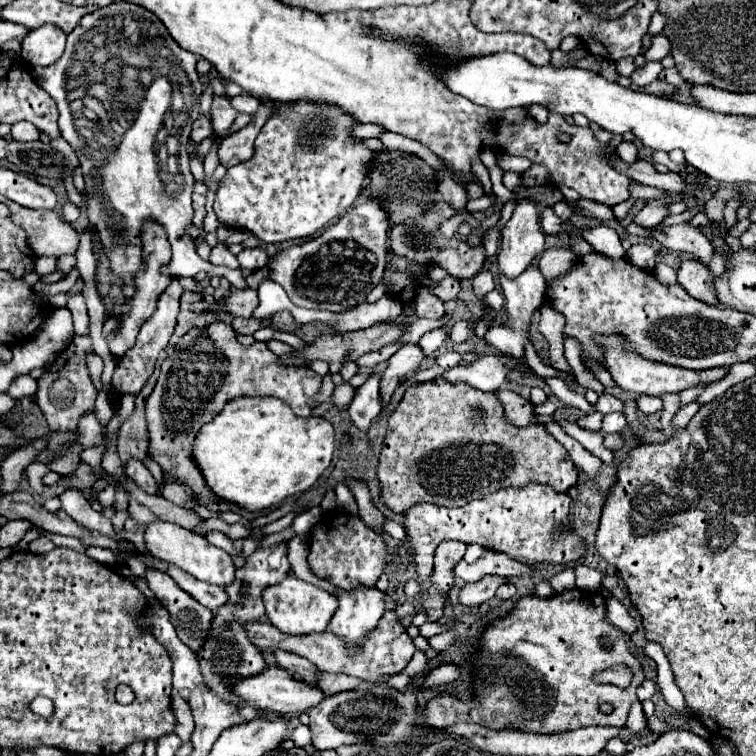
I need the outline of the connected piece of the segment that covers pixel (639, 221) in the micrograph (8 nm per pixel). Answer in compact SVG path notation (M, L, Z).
M648 201L648 205L634 215L634 223L638 227L656 227L668 213L666 213L668 201Z

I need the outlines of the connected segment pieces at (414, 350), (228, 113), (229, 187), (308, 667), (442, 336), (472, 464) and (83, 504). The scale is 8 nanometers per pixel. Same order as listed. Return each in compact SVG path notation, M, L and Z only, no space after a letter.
M404 343L390 359L388 359L388 367L382 373L382 383L380 383L380 395L384 399L384 403L390 401L394 389L398 387L398 383L402 381L402 377L406 377L408 373L418 371L420 363L424 361L424 353L422 347L418 343Z
M214 97L214 103L212 103L212 125L214 125L214 131L218 135L228 135L230 133L230 127L236 119L236 109L230 105L228 99L224 97Z
M284 103L282 113L278 117L270 117L256 137L256 151L252 159L230 167L222 177L214 201L214 213L218 221L228 227L248 229L264 243L282 243L314 235L334 219L342 217L360 195L364 175L374 155L348 133L352 125L354 121L348 119L346 113L326 103Z
M274 651L274 657L276 657L276 663L278 663L280 667L284 667L284 669L290 671L290 673L302 675L302 679L304 679L306 683L316 685L314 675L318 673L318 669L316 669L312 663L308 663L308 659L300 657L300 655L296 655L296 653L290 653L290 651Z
M434 329L434 331L426 333L426 335L422 335L420 345L424 347L426 355L432 355L434 351L438 351L438 349L444 345L446 337L448 337L448 331L446 331L446 329Z
M434 379L410 387L392 411L378 479L384 504L395 513L403 513L424 501L446 505L446 497L448 507L460 507L470 497L528 483L542 483L566 493L576 485L578 469L542 423L514 427L504 421L504 411L494 393L484 393L468 383Z
M66 489L62 495L60 495L60 501L62 501L62 509L72 517L76 519L76 523L92 529L92 531L98 531L102 535L112 535L116 533L112 523L100 515L100 511L92 505L92 501L84 495L82 489Z

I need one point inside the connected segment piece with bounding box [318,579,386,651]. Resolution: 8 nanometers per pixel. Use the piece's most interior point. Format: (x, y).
(359, 610)

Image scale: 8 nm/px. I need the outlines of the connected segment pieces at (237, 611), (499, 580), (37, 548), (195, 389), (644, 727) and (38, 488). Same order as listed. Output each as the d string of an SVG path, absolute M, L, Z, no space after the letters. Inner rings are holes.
M278 543L270 549L256 549L248 557L246 565L236 569L236 579L228 587L224 587L228 595L228 603L216 609L212 617L212 631L208 633L208 639L204 639L204 647L196 653L202 669L204 685L218 699L228 699L228 703L236 703L236 699L228 695L228 687L224 687L224 683L228 683L228 679L246 679L248 675L258 675L268 665L260 647L252 647L248 635L244 635L244 623L264 619L262 589L270 583L280 583L288 575L288 571L290 571L290 563L288 563L286 543Z
M484 575L484 579L476 583L464 583L464 587L460 589L460 603L466 607L478 607L480 603L490 601L498 585L502 585L504 581L506 577L500 575Z
M39 537L35 540L33 540L30 544L29 544L29 548L28 550L32 553L46 553L49 552L51 550L53 550L56 546L54 545L54 543L49 543L49 539L47 537Z
M222 321L194 327L188 333L188 339L192 341L186 349L164 359L158 383L146 401L146 425L150 439L148 455L162 467L166 479L176 479L178 483L188 483L188 487L194 487L194 495L200 505L226 505L212 495L208 485L204 485L204 475L192 459L192 443L200 433L200 427L210 423L216 413L238 395L280 397L288 401L298 417L310 417L314 407L308 405L308 399L320 393L322 377L310 367L292 367L280 363L278 355L272 353L266 343L242 347L234 337L232 325ZM212 337L216 337L216 341Z
M636 701L630 708L628 721L624 725L632 735L644 735L650 733L648 723L644 723L644 711L640 701Z
M34 461L34 463L30 463L30 465L26 467L26 475L28 475L30 487L32 487L34 493L42 493L42 491L44 491L42 479L44 479L44 475L46 475L48 471L50 471L50 467L44 465L44 463L38 463L38 461Z

